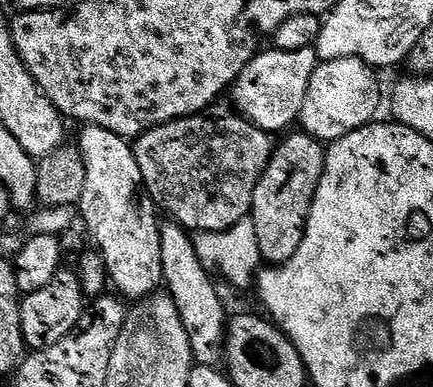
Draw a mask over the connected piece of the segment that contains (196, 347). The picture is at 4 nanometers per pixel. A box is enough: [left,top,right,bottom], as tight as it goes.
[161,233,229,368]

